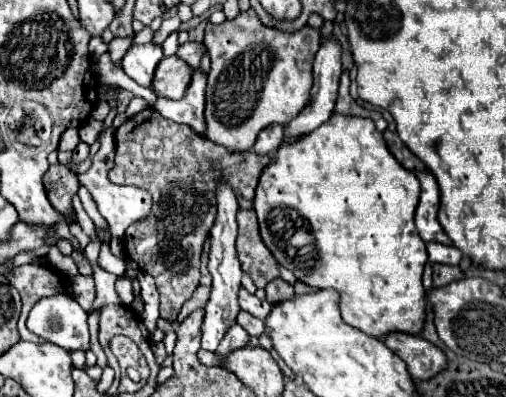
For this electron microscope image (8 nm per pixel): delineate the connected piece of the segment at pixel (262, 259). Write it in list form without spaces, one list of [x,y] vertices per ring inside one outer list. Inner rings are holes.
[[[246,209],[238,211],[236,249],[242,261],[242,269],[250,273],[256,287],[266,287],[266,283],[278,275],[274,255],[260,239],[254,211],[246,211]]]

